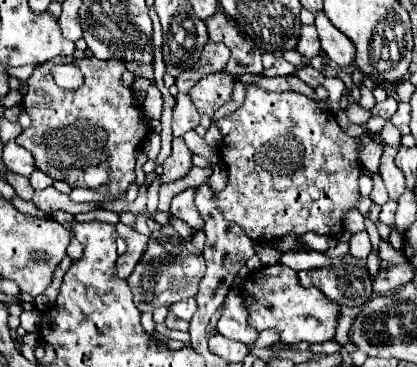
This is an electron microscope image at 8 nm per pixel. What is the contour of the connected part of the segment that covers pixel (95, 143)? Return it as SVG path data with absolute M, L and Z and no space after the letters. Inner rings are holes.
M96 57L68 59L84 73L84 85L74 91L60 89L52 79L52 67L62 61L66 59L52 59L44 65L36 65L26 81L28 93L24 97L24 109L32 123L16 137L16 143L30 151L36 167L52 179L66 181L72 189L96 189L112 201L136 179L136 151L152 129L146 123L142 109L134 107L132 89L120 83L122 73L126 71L124 61L100 61Z

